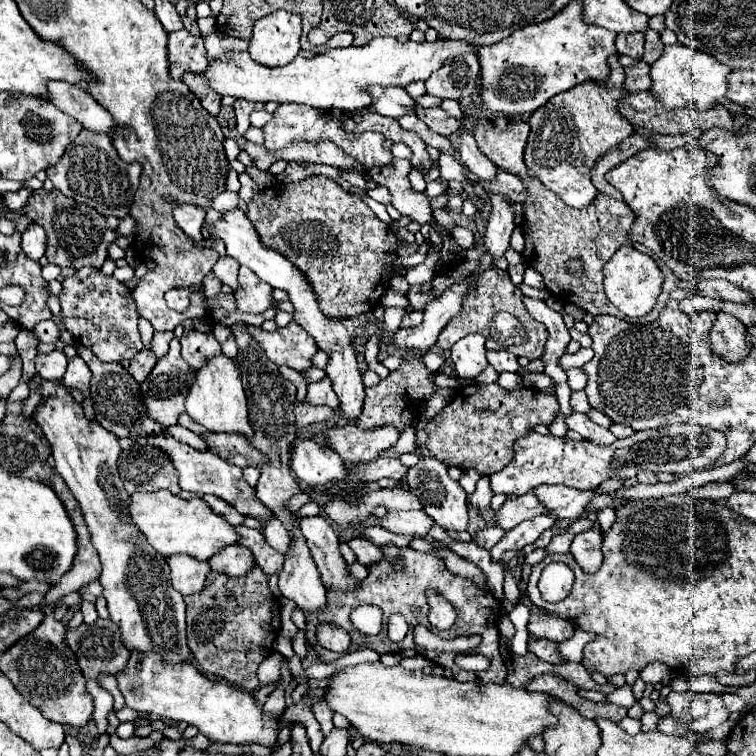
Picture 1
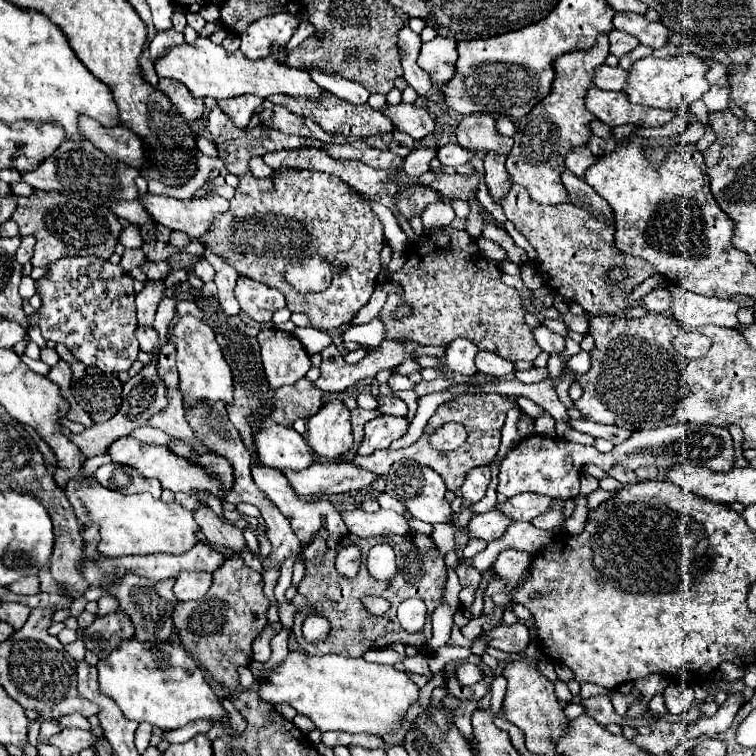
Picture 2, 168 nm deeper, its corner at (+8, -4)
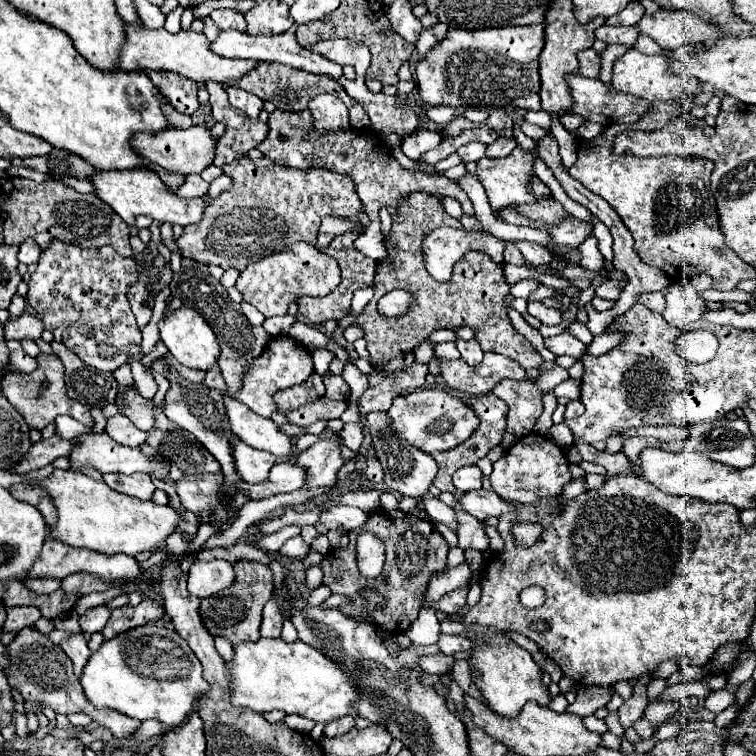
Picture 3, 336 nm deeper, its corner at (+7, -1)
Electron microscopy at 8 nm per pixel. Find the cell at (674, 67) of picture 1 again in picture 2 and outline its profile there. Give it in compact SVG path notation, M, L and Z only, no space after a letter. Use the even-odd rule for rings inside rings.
M693 53L673 55L657 59L653 55L639 59L637 65L629 71L629 87L625 89L631 103L647 105L647 107L659 107L659 109L675 109L675 111L687 111L693 101L699 99L701 93L707 91L705 73L709 71L709 65L703 59L697 59Z

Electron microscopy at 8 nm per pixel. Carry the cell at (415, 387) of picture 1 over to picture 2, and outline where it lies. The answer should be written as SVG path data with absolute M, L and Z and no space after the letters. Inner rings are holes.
M357 407L357 409L351 411L351 423L353 423L353 437L355 437L355 443L361 443L361 437L363 437L363 425L365 425L367 421L379 417L379 415L383 415L383 413L377 411L377 409L365 411L365 409Z

